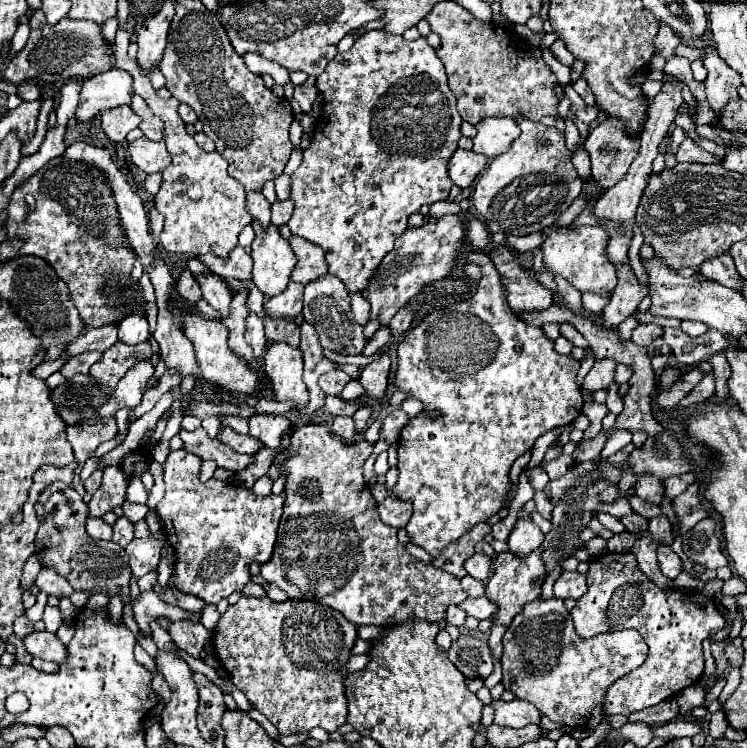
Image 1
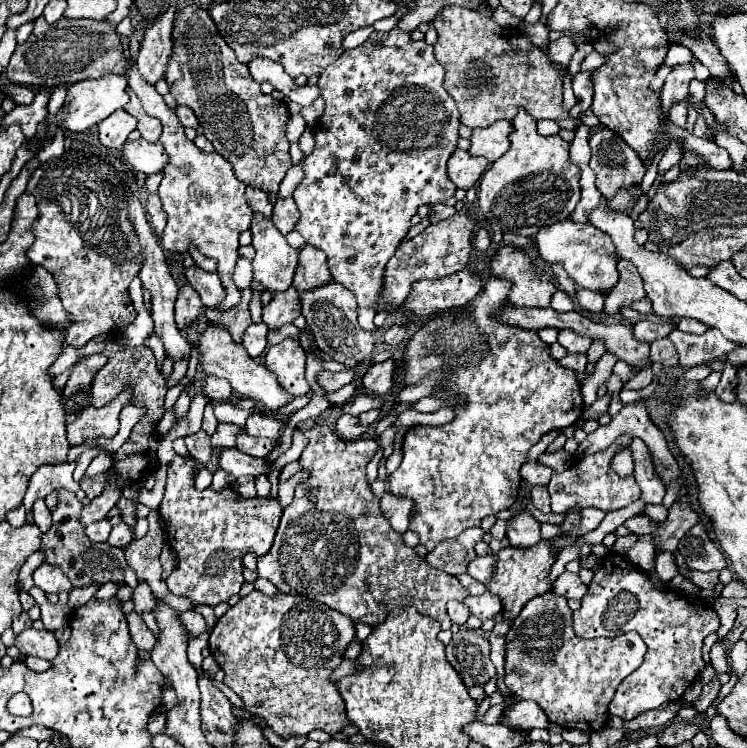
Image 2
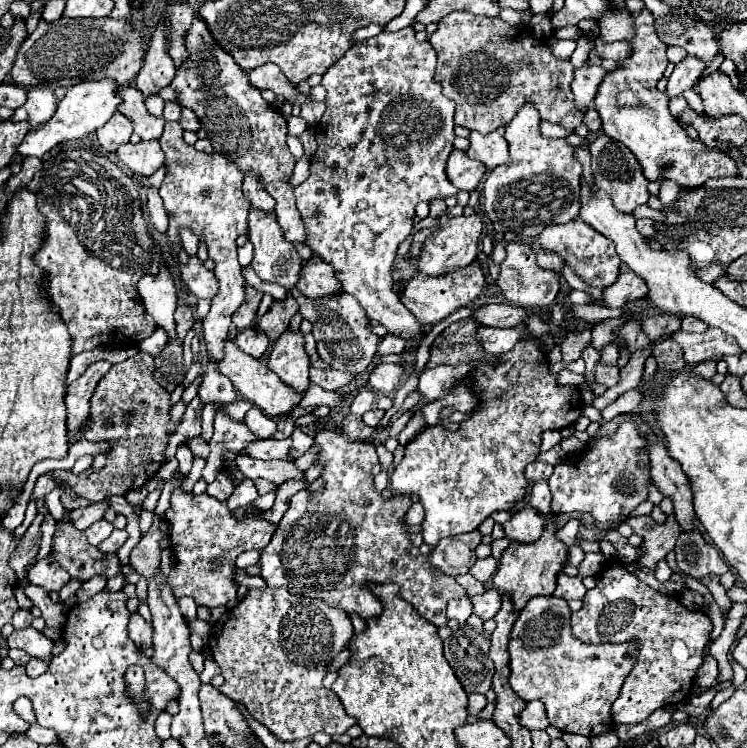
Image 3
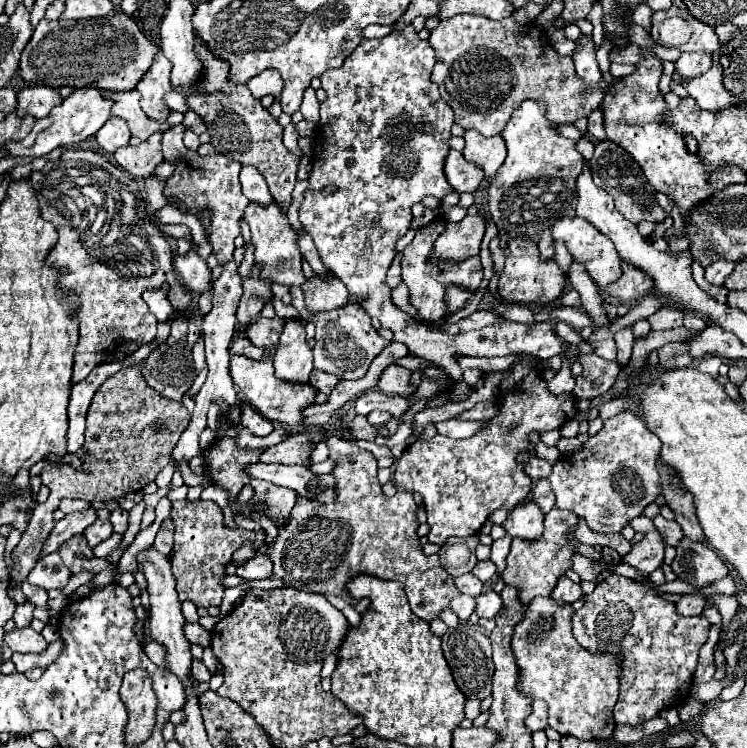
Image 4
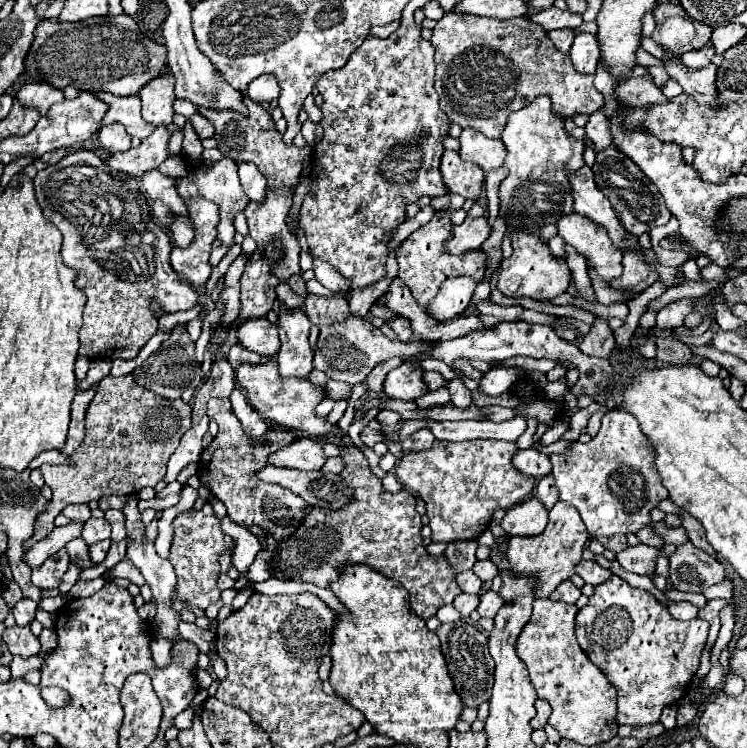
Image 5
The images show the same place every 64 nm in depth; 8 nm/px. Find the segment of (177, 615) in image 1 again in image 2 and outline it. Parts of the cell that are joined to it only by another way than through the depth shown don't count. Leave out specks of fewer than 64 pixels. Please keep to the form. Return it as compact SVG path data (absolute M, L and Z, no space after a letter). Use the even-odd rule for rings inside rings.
M140 582L133 592L134 611L142 616L145 612L154 612L156 599L146 582ZM190 610L185 613L178 613L180 622L184 623L186 629L197 637L203 632L209 633L211 630L206 628L206 622L195 610Z

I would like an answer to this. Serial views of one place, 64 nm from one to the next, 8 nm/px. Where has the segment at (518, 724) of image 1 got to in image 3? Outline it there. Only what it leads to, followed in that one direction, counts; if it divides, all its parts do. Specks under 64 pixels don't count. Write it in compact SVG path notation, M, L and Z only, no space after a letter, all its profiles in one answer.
M532 700L526 704L526 708L520 714L520 724L526 726L528 730L544 730L548 728L548 718L546 718L546 710L542 706L542 702Z

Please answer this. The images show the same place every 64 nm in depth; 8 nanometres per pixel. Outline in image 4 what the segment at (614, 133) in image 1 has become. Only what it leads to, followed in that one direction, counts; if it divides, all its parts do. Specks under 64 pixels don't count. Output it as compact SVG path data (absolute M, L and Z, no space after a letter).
M610 140L598 142L596 150L594 150L594 156L590 160L590 168L592 168L594 182L614 198L616 210L622 216L626 216L626 220L630 220L634 226L638 226L642 220L656 222L656 224L666 220L666 212L658 206L658 202L654 198L654 194L656 194L654 186L650 186L646 182L646 176L642 174L642 168L638 166L638 162L634 162L634 158L630 158L630 154L626 154L626 150L612 144Z

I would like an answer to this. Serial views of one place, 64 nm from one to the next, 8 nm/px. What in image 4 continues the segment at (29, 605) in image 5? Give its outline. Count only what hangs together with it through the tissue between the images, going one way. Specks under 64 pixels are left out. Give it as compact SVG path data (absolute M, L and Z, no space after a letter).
M32 602L18 604L18 606L16 606L16 612L14 612L14 622L16 622L16 626L18 626L18 628L30 626L30 622L32 622L32 612L34 612L34 604L32 604Z

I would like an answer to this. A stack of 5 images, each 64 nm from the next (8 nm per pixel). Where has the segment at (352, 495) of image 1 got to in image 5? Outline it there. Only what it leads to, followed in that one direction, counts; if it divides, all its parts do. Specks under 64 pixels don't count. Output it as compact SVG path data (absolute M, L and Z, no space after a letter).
M356 446L342 448L342 460L346 468L340 476L354 488L356 502L350 502L338 512L312 508L306 514L302 526L294 532L292 538L286 540L284 548L280 550L282 560L278 568L292 580L312 582L320 588L328 588L338 578L340 568L346 562L368 564L380 574L398 580L410 592L412 610L420 618L428 620L438 612L440 606L452 604L460 594L456 584L456 570L444 556L430 556L426 552L420 536L422 520L414 508L416 498L410 492L386 492L380 478L372 474L368 460Z

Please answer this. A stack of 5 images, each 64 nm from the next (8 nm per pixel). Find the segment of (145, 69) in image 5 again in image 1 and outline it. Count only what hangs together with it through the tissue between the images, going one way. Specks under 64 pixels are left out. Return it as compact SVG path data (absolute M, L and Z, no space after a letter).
M42 10L34 12L30 20L30 38L26 46L12 56L12 62L6 68L4 78L12 84L20 84L26 80L36 82L66 82L66 80L82 80L106 70L116 68L114 46L108 44L102 36L102 26L90 20L70 20L62 18L56 26L50 26L42 14Z

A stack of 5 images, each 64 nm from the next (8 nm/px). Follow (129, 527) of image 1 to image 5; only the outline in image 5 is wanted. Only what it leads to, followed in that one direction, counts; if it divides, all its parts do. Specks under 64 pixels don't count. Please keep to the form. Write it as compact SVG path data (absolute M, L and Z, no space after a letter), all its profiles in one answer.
M102 540L102 542L94 544L94 546L88 546L88 550L90 550L90 560L92 560L94 564L100 564L100 562L106 558L106 552L108 552L110 544L112 544L112 540Z

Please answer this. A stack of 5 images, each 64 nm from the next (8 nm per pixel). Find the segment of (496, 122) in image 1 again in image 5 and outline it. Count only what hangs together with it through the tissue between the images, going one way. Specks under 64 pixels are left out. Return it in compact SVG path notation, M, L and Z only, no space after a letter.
M464 128L460 134L458 154L464 162L478 164L484 172L500 168L506 158L506 146L502 140L490 140L474 128Z

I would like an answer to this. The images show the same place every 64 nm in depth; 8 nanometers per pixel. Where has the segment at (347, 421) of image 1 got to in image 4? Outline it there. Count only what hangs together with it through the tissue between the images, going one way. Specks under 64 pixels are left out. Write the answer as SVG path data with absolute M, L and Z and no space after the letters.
M356 416L348 428L350 428L352 438L356 438L356 440L376 440L376 436L378 436L378 430L368 424L366 416Z

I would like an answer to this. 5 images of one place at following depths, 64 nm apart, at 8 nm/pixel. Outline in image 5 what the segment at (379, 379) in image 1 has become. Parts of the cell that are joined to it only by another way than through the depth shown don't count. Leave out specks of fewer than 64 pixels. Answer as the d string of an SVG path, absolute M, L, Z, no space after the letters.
M402 362L396 370L388 374L384 382L384 394L388 398L416 400L430 392L422 376L424 376L424 370L418 368L416 362Z

